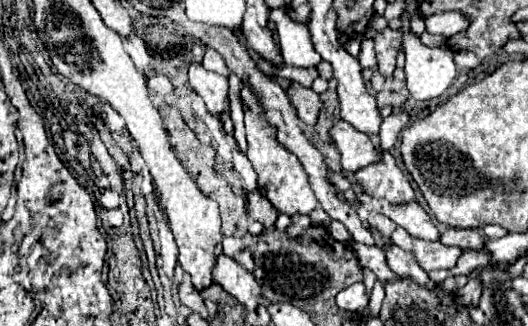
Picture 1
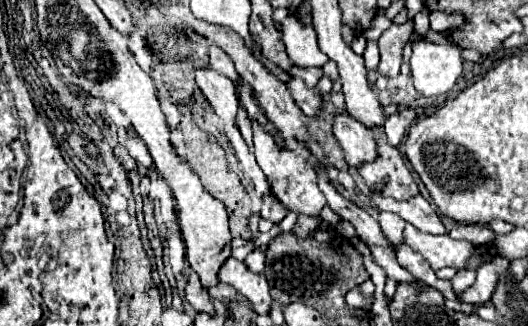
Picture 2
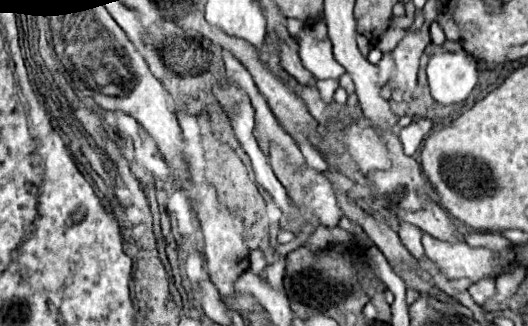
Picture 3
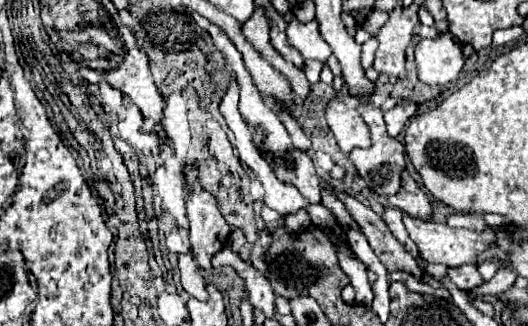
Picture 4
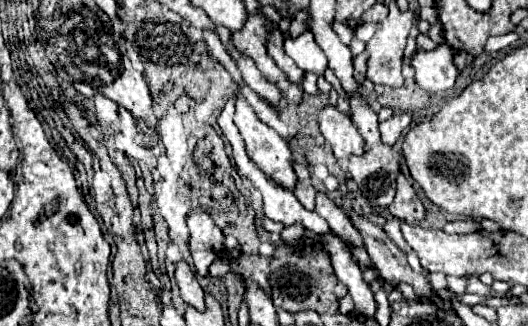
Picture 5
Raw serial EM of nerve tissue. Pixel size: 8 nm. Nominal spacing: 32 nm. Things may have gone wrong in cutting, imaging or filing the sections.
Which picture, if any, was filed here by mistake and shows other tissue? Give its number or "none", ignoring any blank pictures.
none

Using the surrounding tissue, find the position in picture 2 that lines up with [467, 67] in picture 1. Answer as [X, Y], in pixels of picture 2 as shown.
[473, 63]

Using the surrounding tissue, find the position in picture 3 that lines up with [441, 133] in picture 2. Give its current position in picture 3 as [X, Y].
[458, 143]

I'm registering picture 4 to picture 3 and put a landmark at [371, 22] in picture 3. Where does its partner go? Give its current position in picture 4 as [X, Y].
[360, 2]

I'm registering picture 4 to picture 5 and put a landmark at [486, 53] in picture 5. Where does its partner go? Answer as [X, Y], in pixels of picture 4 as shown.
[490, 46]

